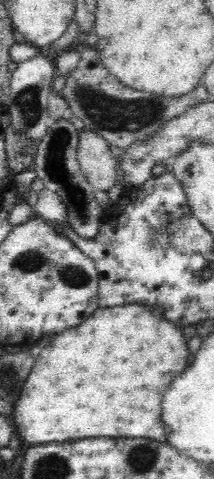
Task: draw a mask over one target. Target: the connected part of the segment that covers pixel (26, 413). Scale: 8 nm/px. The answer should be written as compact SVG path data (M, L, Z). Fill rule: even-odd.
M120 305L120 307L107 307L95 309L96 313L92 313L82 323L76 325L74 329L56 334L54 345L44 349L38 357L36 363L32 367L32 373L26 381L26 387L22 389L22 399L16 403L16 431L22 435L24 441L28 441L30 445L46 444L46 441L66 441L66 439L78 439L78 437L150 437L156 441L164 441L164 437L168 437L168 429L164 429L164 421L160 421L160 401L164 397L164 393L168 391L168 385L180 375L184 373L184 369L188 367L188 343L182 335L182 329L178 325L170 321L164 321L164 316L160 317L156 313L156 308L148 305Z

